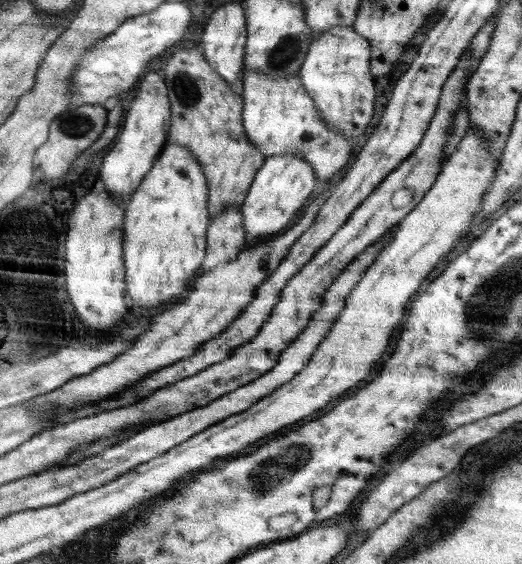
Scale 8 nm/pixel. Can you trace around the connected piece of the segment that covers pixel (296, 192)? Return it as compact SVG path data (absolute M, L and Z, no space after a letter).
M283 153L265 159L241 204L246 236L250 236L250 240L266 242L282 234L310 196L316 181L312 166L297 153L296 156L294 153Z

